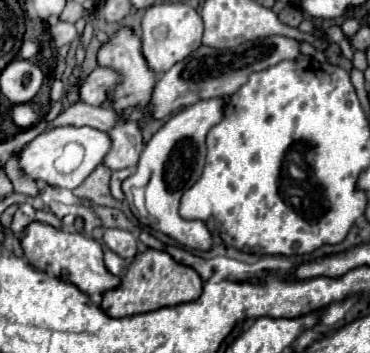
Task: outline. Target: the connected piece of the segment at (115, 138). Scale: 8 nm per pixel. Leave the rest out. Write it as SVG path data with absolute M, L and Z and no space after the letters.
M120 123L118 127L108 131L112 139L112 149L104 159L104 165L112 171L124 167L136 167L140 153L144 149L142 129L136 123Z

